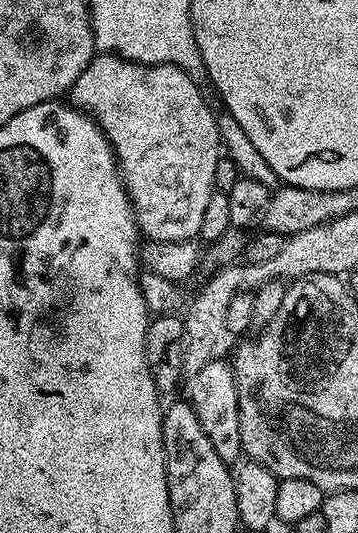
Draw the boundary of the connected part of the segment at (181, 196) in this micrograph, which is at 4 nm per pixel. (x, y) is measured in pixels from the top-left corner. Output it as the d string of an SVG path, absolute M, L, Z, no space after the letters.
M98 53L84 73L76 77L68 92L69 102L89 113L105 133L118 160L120 178L130 195L139 232L156 243L194 239L200 229L200 220L204 218L208 197L212 197L215 190L216 165L223 150L222 137L218 133L215 112L210 112L198 87L199 84L178 67L144 65L121 59L118 55Z

